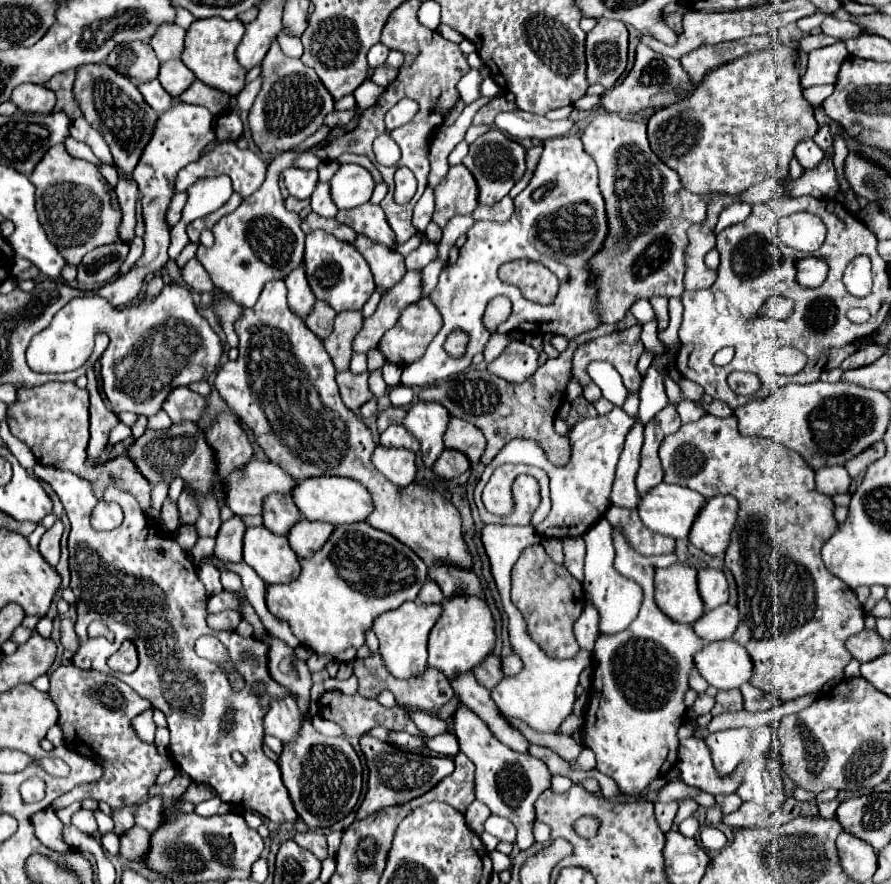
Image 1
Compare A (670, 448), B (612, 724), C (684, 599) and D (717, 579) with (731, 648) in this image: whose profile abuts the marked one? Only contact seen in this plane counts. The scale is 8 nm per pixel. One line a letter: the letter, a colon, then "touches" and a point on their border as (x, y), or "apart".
A: touches (747, 653)
B: touches (694, 654)
C: apart
D: apart

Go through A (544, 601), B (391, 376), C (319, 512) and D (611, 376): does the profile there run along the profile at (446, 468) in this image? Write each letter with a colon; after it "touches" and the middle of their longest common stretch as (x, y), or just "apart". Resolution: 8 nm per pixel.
A: apart
B: apart
C: apart
D: apart

